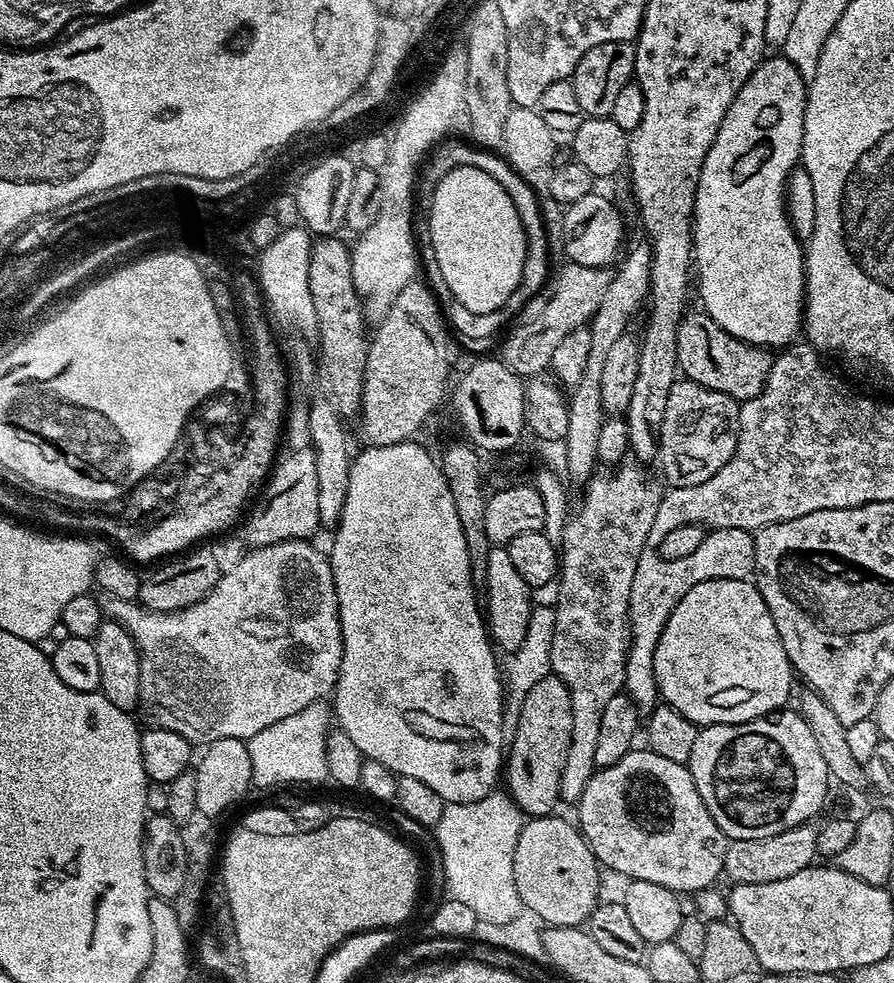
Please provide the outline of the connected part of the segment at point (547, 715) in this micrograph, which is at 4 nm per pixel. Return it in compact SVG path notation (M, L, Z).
M548 675L535 683L534 688L526 694L526 700L522 704L521 717L514 734L513 746L506 753L506 780L508 776L506 791L525 817L535 818L549 815L555 809L552 807L561 803L562 766L566 766L566 750L570 750L571 733L570 694L557 676Z

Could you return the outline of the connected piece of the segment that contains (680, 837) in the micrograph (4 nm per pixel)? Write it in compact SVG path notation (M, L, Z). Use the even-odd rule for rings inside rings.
M647 750L630 751L618 758L614 766L597 768L592 773L574 811L580 835L596 856L596 863L607 871L609 868L620 876L628 876L629 881L658 882L658 886L666 886L677 894L699 894L705 888L713 887L716 879L721 879L730 841L718 822L714 822L710 810L706 810L706 802L702 802L698 786L694 786L687 764L670 762L670 758Z

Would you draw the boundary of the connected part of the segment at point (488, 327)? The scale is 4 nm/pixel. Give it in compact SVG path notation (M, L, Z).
M452 139L441 140L425 159L418 173L419 191L424 192L424 194L431 194L436 189L436 183L452 168L460 168L463 164L474 162L478 170L486 170L486 174L490 174L490 178L499 182L502 190L506 190L506 194L510 194L510 202L514 202L514 210L518 210L518 218L524 227L525 236L528 237L528 253L524 259L522 278L518 282L514 294L510 294L510 298L506 298L504 305L490 314L474 314L470 310L466 310L466 306L462 306L462 302L458 302L454 298L454 294L450 294L450 290L446 286L446 278L442 278L442 270L438 270L438 258L434 258L432 243L424 242L419 245L418 264L422 269L423 279L431 288L436 299L440 301L445 321L450 325L451 331L455 335L457 332L458 335L465 336L468 340L484 340L487 336L494 335L500 327L503 329L505 326L511 325L526 306L526 302L530 302L530 298L534 294L543 290L544 283L547 282L550 275L550 267L548 268L548 232L544 229L544 216L540 213L540 204L536 201L535 190L524 181L527 179L517 172L503 155L492 150L485 150L467 139L464 139L465 141Z

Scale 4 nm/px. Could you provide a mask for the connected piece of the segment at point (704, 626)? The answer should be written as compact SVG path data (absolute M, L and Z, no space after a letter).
M751 579L711 580L710 582L698 582L698 586L694 586L690 590L690 594L686 594L686 598L682 598L682 602L678 602L678 606L674 606L670 618L664 621L662 638L658 638L658 646L654 650L654 678L656 679L656 691L659 699L674 710L678 710L678 714L685 716L691 724L697 726L741 724L742 722L757 720L759 716L771 717L787 705L784 703L787 702L788 695L792 692L794 669L792 663L788 661L786 650L782 646L782 638L778 638L778 626L774 626L774 618L755 583Z

